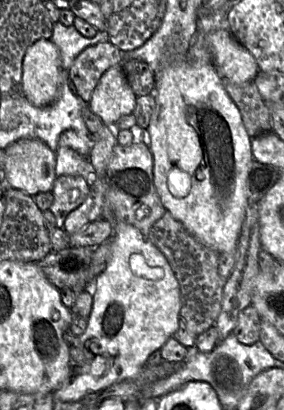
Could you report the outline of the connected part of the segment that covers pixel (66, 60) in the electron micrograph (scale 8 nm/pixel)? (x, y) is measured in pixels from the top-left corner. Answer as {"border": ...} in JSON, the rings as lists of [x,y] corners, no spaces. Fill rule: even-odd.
{"border":[[[60,21],[54,23],[51,41],[57,46],[61,59],[61,66],[69,71],[75,58],[87,47],[109,42],[108,31],[98,31],[93,38],[84,37],[72,26],[65,26]]]}

